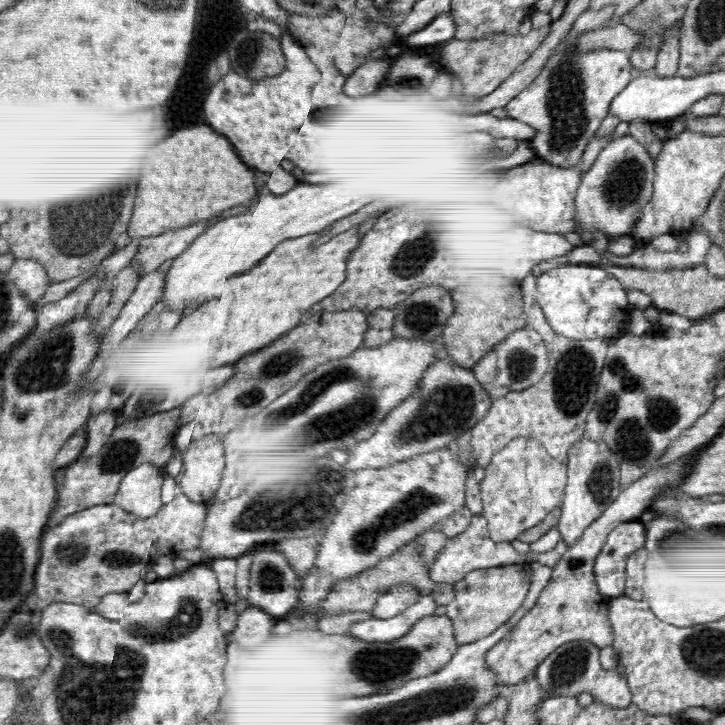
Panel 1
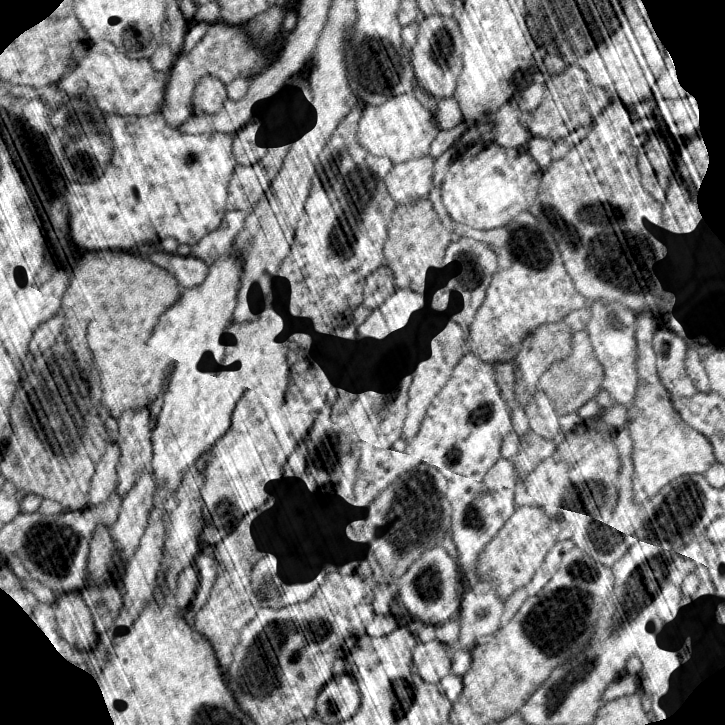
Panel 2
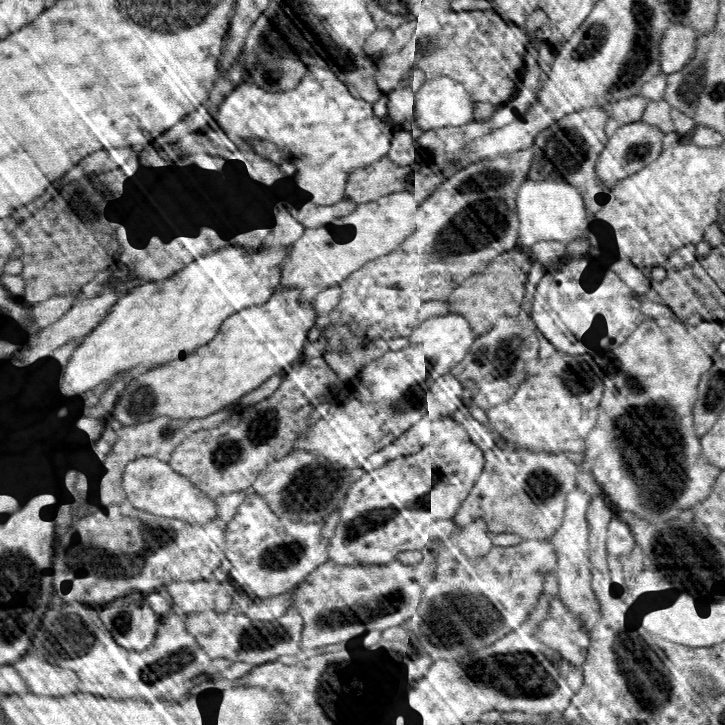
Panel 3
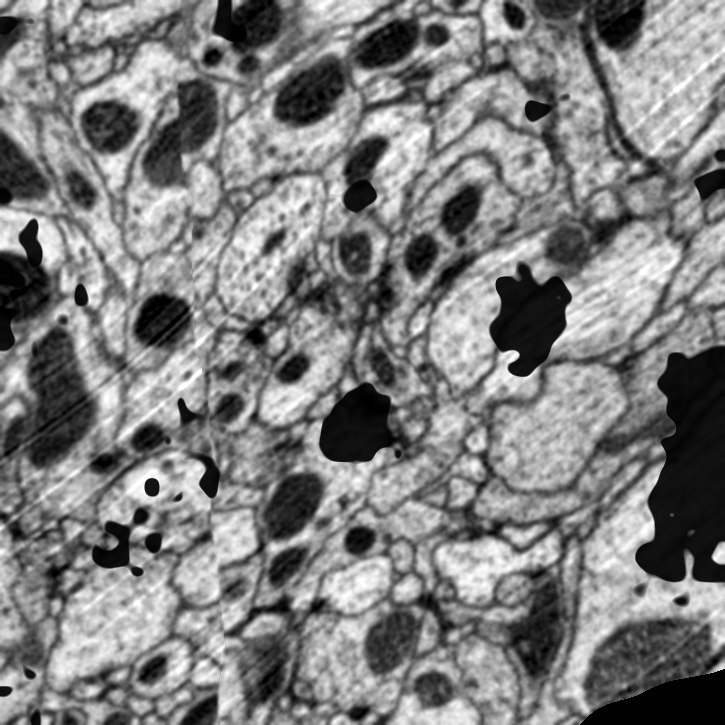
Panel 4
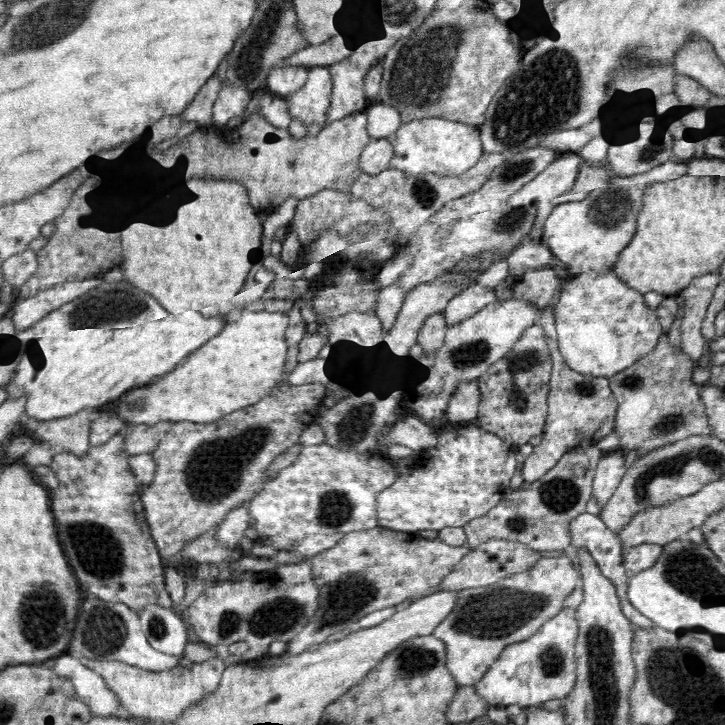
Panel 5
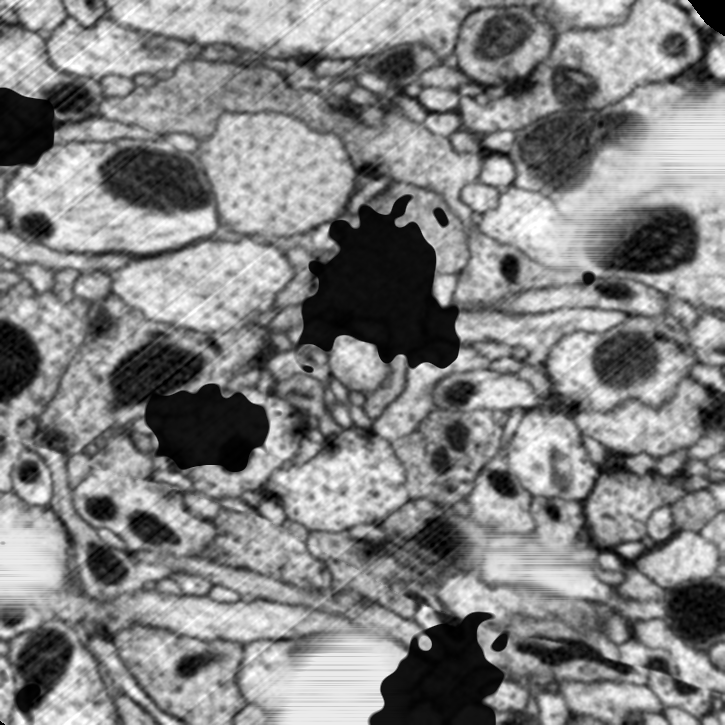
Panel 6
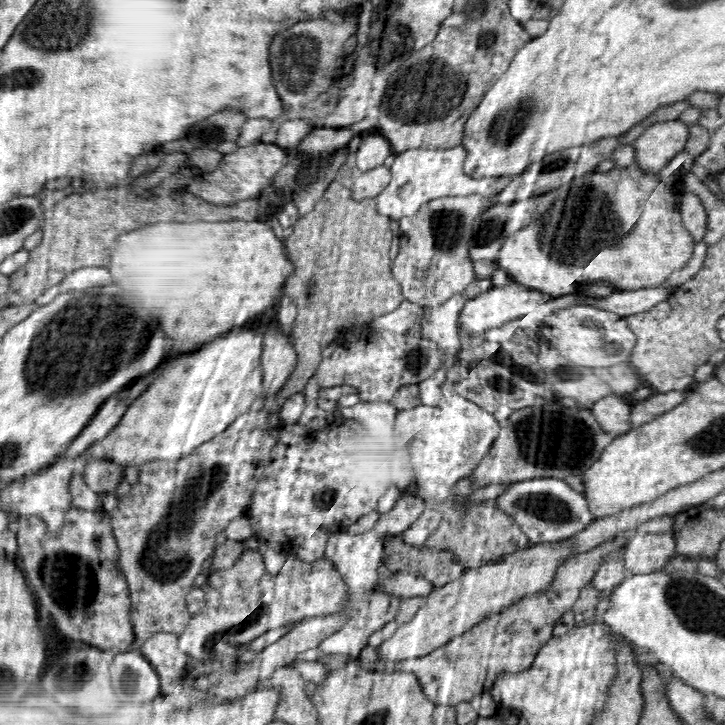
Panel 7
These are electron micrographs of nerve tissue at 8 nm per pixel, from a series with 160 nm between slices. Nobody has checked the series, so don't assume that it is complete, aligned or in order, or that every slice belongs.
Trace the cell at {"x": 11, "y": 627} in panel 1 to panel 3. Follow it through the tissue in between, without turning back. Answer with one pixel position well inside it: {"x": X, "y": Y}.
{"x": 45, "y": 679}

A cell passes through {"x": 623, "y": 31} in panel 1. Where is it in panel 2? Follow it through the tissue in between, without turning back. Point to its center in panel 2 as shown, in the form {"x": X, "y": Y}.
{"x": 306, "y": 28}

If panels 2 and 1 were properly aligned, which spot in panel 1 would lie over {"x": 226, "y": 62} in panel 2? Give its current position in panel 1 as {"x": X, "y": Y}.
{"x": 447, "y": 73}

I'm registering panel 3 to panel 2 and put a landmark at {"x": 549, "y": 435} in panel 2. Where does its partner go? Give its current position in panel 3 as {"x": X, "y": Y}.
{"x": 475, "y": 538}

